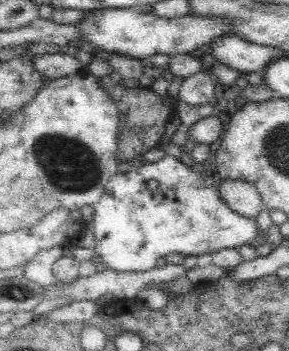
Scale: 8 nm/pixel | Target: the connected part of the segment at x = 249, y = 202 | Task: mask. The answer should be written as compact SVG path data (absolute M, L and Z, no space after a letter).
M222 180L219 186L220 198L237 215L255 219L264 209L260 193L252 184L241 180Z

